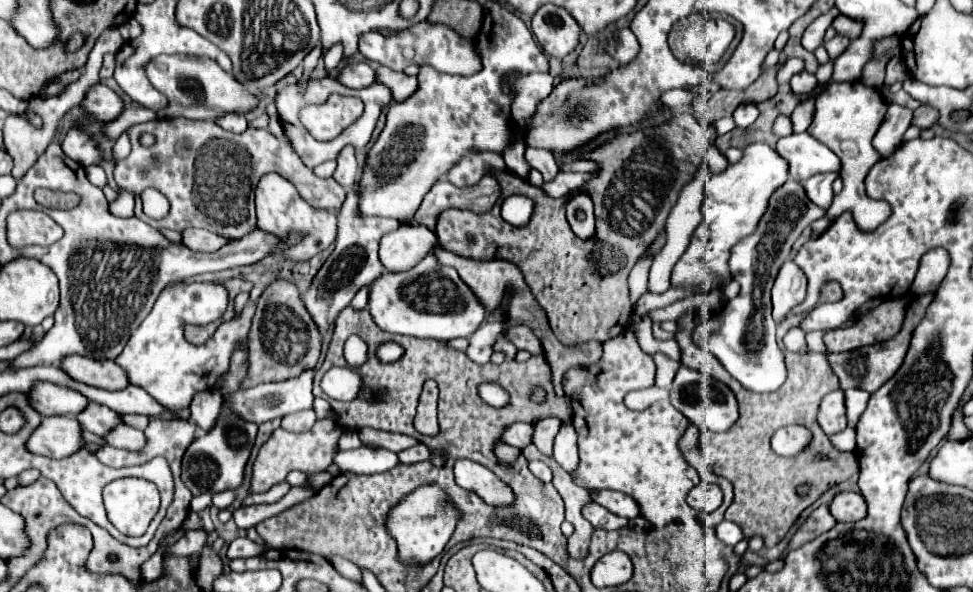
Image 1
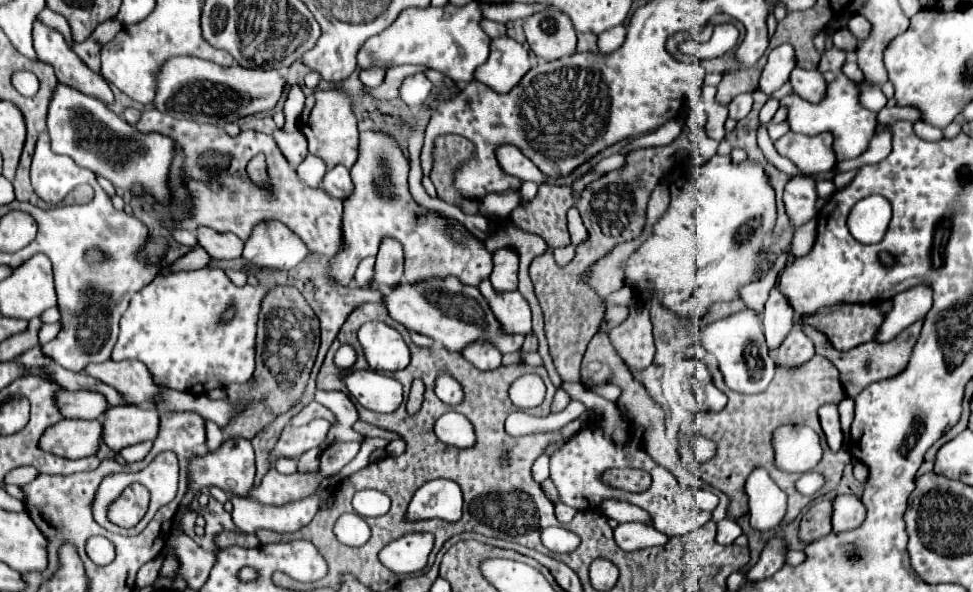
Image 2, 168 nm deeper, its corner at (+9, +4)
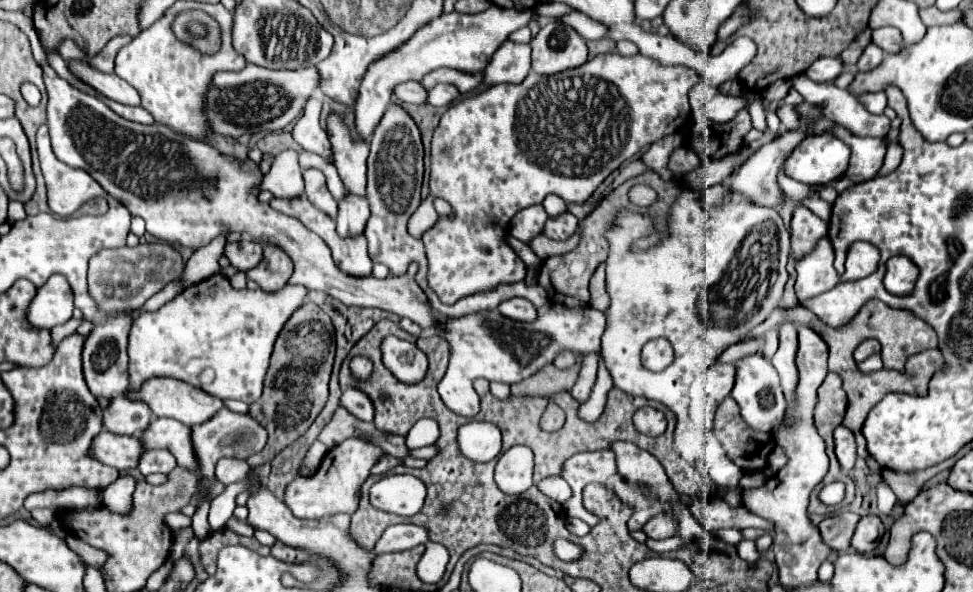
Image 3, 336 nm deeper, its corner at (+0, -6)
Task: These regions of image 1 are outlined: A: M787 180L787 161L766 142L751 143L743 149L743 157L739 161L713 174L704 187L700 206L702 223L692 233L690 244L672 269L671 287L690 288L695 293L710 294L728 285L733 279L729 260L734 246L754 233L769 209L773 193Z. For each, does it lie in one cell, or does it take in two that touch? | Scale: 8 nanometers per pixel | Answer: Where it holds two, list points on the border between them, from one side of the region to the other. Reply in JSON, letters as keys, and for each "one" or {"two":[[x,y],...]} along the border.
{"A":"one"}

